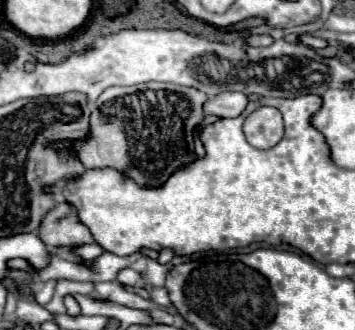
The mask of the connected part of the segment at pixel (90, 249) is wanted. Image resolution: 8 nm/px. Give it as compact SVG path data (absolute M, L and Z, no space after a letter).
M84 244L84 246L74 246L72 254L80 256L82 260L94 260L96 256L102 254L102 248L98 244Z

